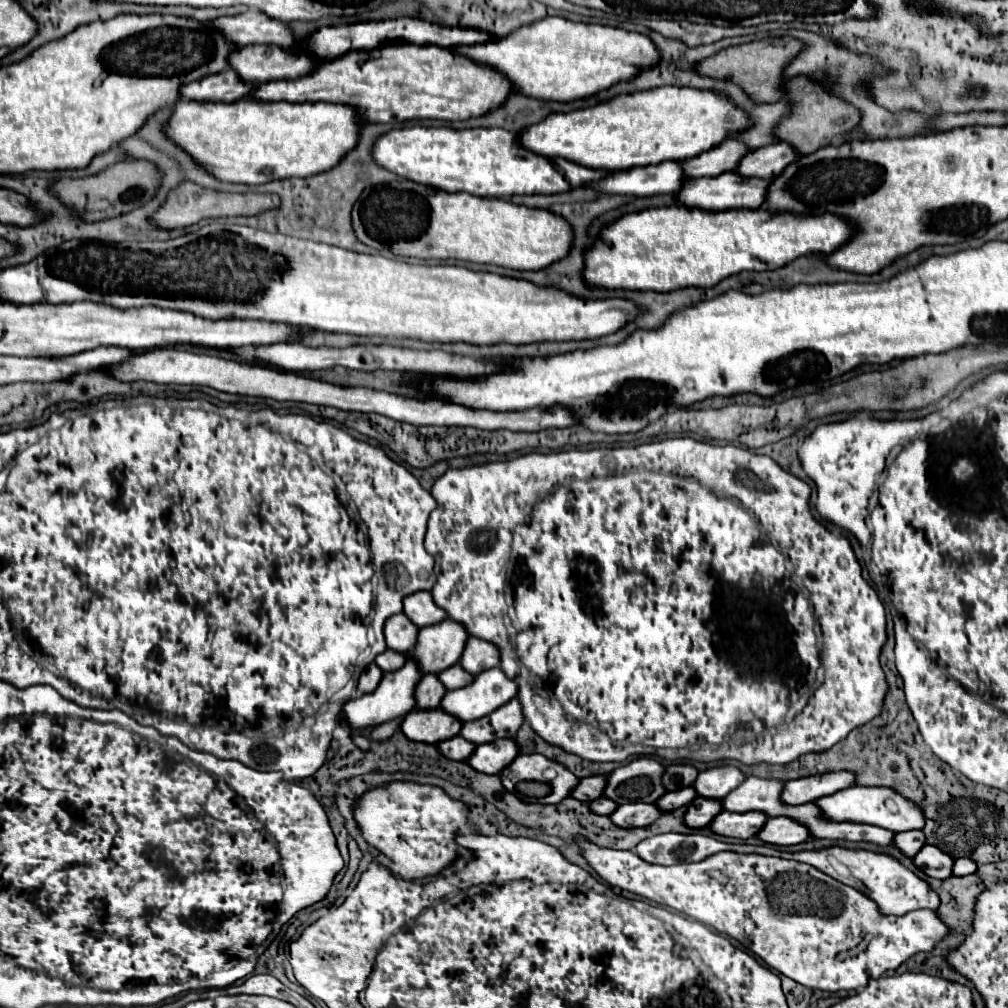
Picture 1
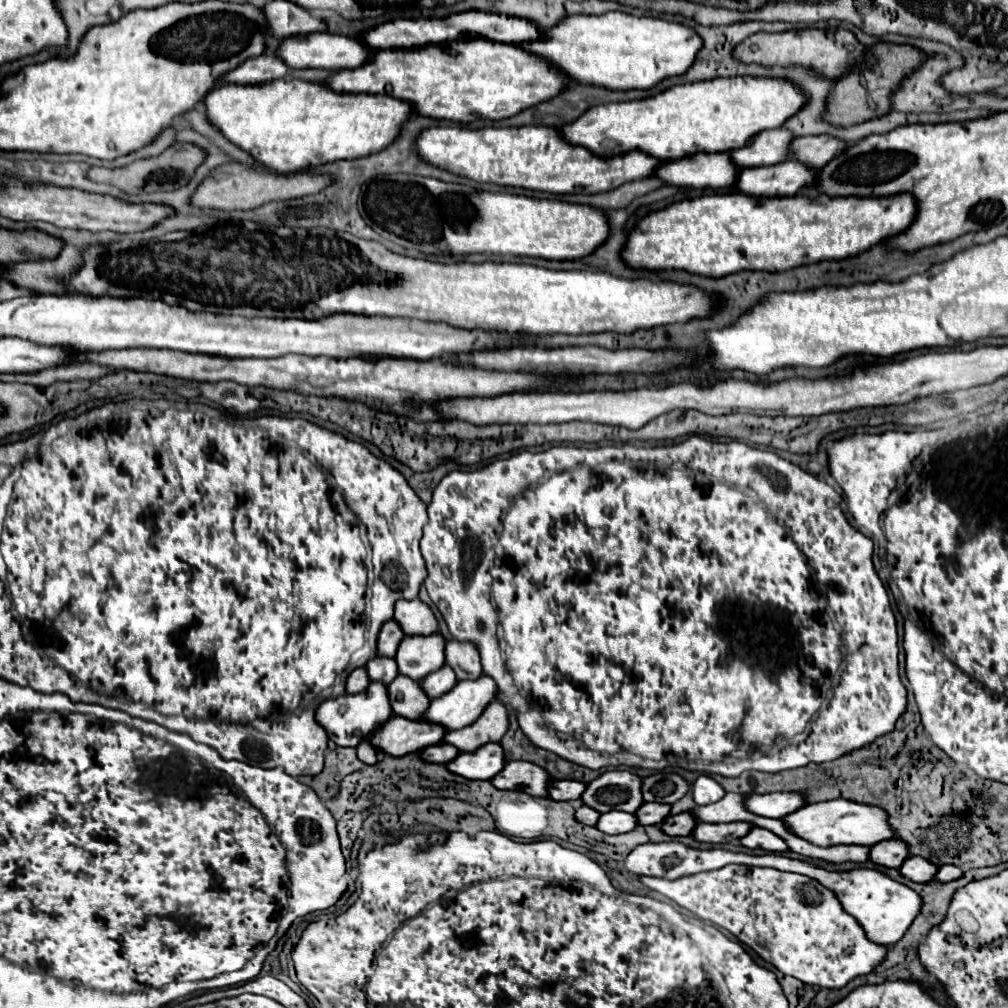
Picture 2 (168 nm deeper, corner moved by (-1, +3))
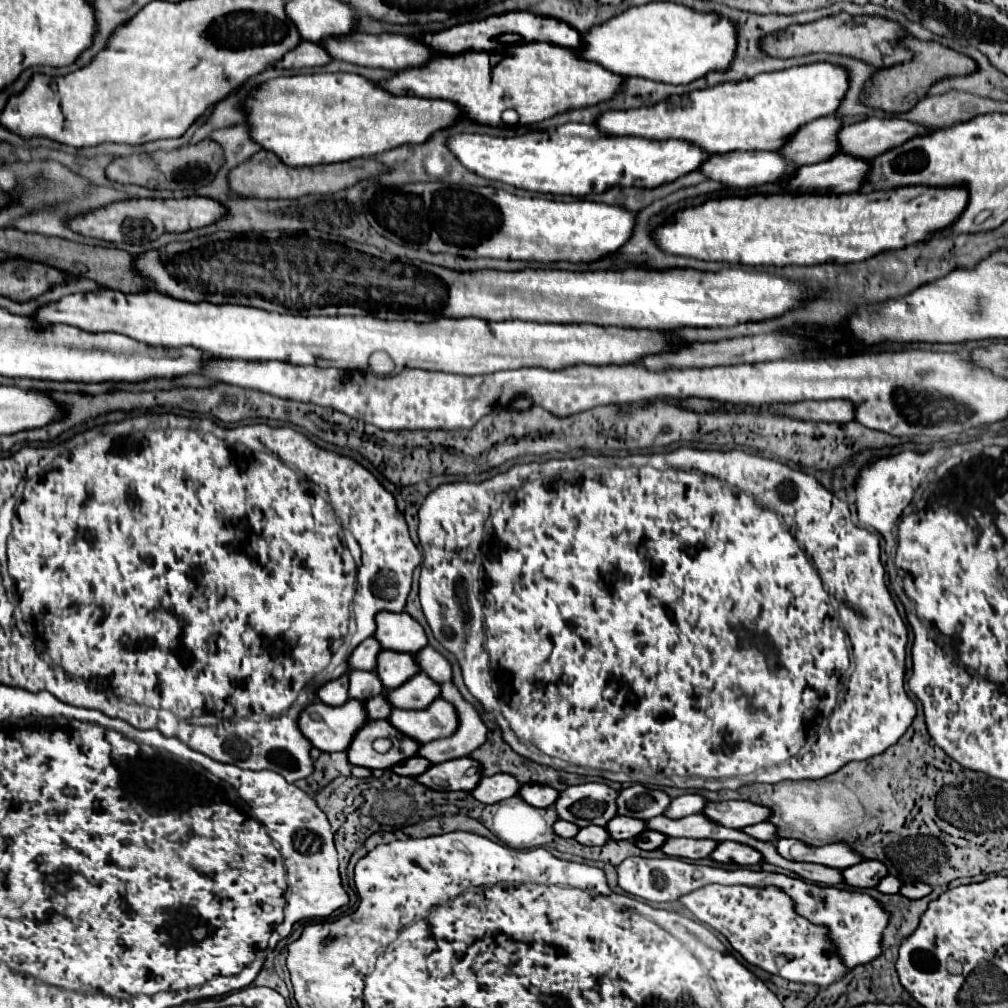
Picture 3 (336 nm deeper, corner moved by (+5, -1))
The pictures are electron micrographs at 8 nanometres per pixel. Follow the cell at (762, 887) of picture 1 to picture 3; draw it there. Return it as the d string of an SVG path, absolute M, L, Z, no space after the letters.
M711 884L683 894L679 902L703 924L725 934L729 944L753 966L799 984L827 988L845 978L849 968L839 958L827 926L813 924L795 910L795 902L777 886Z

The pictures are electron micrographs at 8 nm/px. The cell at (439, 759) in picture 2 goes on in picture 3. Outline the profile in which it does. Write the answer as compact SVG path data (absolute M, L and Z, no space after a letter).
M417 754L417 756L411 756L411 758L403 760L403 764L395 764L391 770L393 770L393 772L399 772L401 776L419 776L419 774L423 774L429 766L431 766L431 762Z

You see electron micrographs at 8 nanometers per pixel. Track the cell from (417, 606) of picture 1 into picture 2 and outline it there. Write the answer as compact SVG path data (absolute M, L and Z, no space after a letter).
M419 598L399 600L395 604L393 620L397 620L405 636L429 636L437 632L437 620L431 608L423 604Z

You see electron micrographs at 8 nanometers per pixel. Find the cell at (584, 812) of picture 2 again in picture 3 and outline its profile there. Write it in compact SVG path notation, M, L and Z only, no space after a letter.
M557 820L555 824L553 824L553 828L555 828L555 832L559 834L559 836L563 836L563 838L573 838L577 832L579 832L579 828L575 828L577 824L571 824L571 822L567 822L567 820Z

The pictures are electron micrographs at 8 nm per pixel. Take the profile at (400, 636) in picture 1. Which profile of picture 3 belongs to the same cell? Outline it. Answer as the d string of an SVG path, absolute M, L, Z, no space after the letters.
M369 636L367 640L363 640L351 654L349 664L351 670L373 670L377 664L377 656L381 652L381 644L377 642L375 636Z

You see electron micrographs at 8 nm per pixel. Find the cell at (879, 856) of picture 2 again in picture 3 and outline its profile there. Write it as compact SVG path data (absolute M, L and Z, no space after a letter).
M861 860L859 864L843 870L845 882L855 888L877 886L879 880L885 876L887 876L887 866L879 860Z

